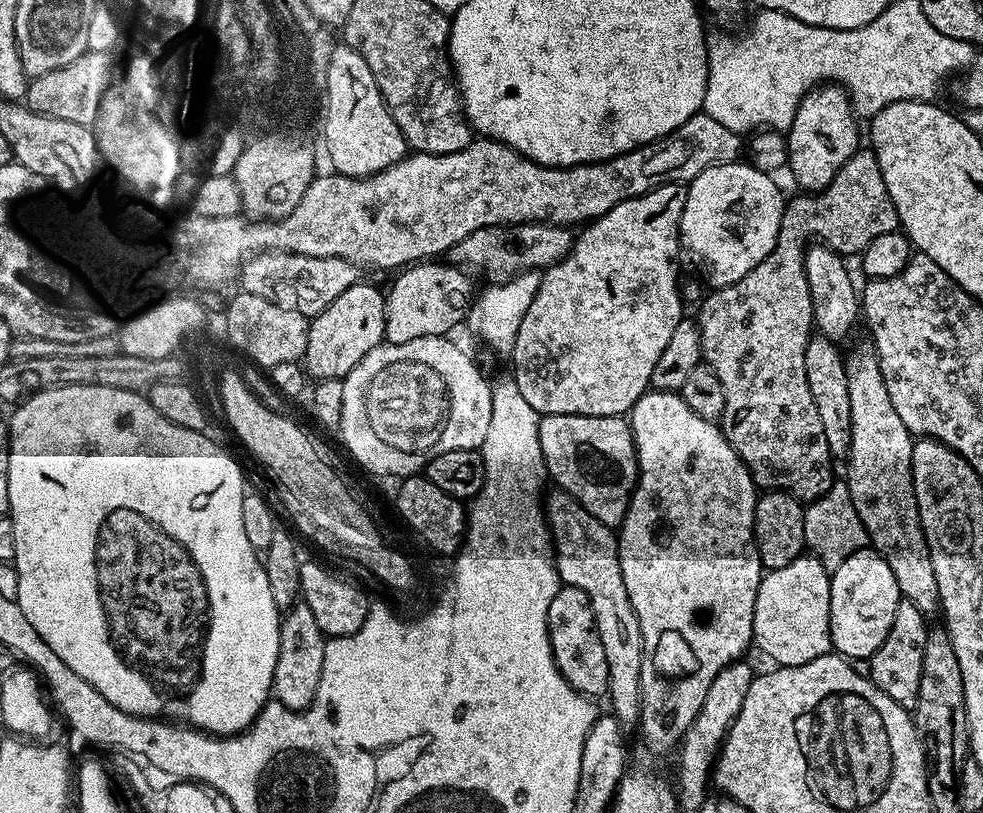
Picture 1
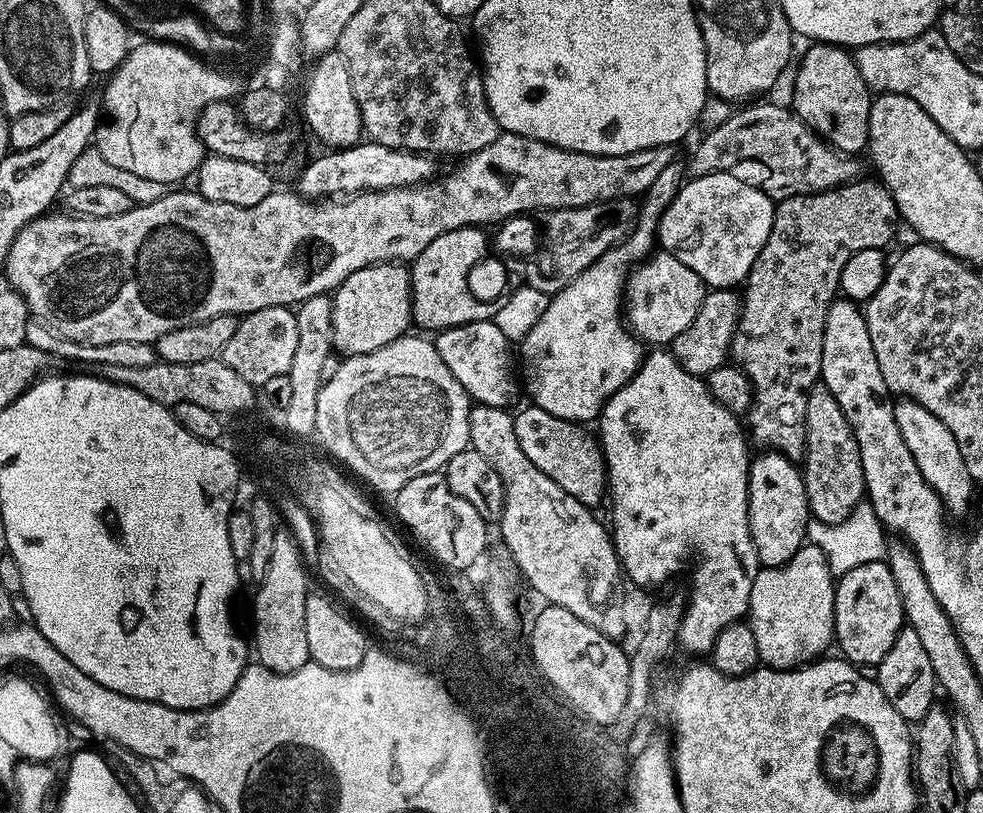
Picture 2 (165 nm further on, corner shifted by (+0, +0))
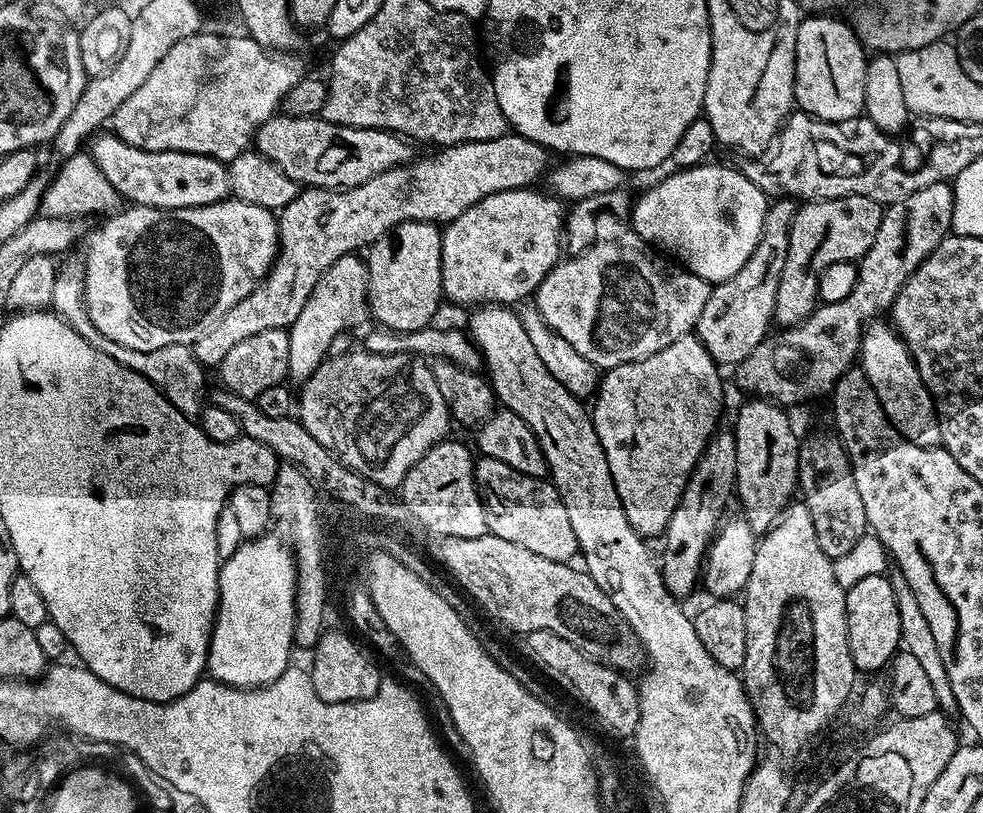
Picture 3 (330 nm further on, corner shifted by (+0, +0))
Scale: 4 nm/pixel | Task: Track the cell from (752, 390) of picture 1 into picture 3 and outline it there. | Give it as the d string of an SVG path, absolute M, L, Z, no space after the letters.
M843 196L833 200L801 203L790 226L790 246L782 278L778 282L775 323L795 326L803 323L818 304L820 273L838 262L858 262L874 246L874 234L884 217L884 208L870 198Z

